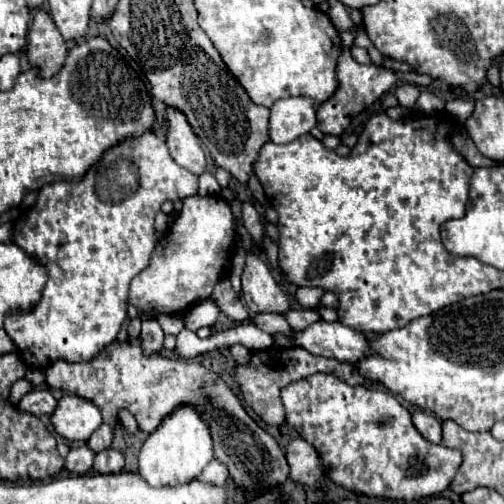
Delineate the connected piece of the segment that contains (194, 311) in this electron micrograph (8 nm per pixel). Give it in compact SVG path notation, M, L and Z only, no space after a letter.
M206 297L204 301L196 303L184 317L184 325L190 331L198 331L204 325L214 325L220 315L220 309L212 297Z

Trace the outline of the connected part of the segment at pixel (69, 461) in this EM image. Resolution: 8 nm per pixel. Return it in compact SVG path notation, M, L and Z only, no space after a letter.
M82 445L82 447L78 447L78 449L72 449L70 453L68 453L68 457L66 457L66 469L68 471L72 471L72 473L78 473L78 475L84 475L86 471L90 471L92 469L92 465L94 465L94 453L92 453L92 449L88 447L88 445Z

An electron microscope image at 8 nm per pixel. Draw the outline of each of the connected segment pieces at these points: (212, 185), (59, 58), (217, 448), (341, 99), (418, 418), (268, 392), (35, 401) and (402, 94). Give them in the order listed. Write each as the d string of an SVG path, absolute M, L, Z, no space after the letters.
M204 171L204 173L200 175L200 179L198 179L198 195L208 197L208 195L212 195L210 191L220 191L220 185L218 185L218 181L214 179L212 173Z
M38 9L28 31L28 61L40 69L40 75L52 77L66 59L66 43L54 21L44 9Z
M138 339L134 343L116 341L92 361L52 363L52 367L46 371L46 383L52 389L70 391L78 397L90 399L96 403L96 407L100 407L104 421L112 423L112 427L118 423L118 411L128 409L144 433L156 431L156 427L178 407L192 405L210 427L214 457L228 467L236 489L250 489L260 493L262 489L268 491L288 479L288 463L272 435L260 429L258 423L244 411L238 397L220 379L220 375L202 367L200 363L174 355L162 357L160 353L146 357Z
M344 47L340 57L338 57L336 77L338 77L336 93L318 107L318 129L324 135L342 135L342 131L350 125L354 115L358 115L360 111L370 107L374 101L378 101L398 81L394 71L390 71L390 69L384 69L384 67L378 67L378 65L360 65L360 63L356 63L352 59L348 47Z
M416 411L412 415L412 421L416 425L416 429L424 435L424 439L432 441L432 443L440 443L442 439L442 429L440 429L440 421L426 411Z
M286 347L286 349L276 349L278 355L270 355L268 359L260 357L260 351L252 351L252 357L246 365L236 365L234 367L234 379L242 389L244 401L254 409L256 415L262 417L264 423L268 425L282 425L284 423L284 405L280 401L280 387L308 377L312 373L324 371L324 373L334 373L336 377L340 377L342 381L350 383L350 385L362 385L366 379L360 375L360 371L344 361L338 359L328 359L328 357L316 357L312 353L308 353L302 347Z
M30 391L22 397L20 401L20 411L32 413L36 417L40 415L50 415L56 409L56 399L50 391Z
M400 85L396 89L396 97L398 97L400 105L406 107L406 109L412 109L414 107L418 95L420 95L420 89L416 85Z

